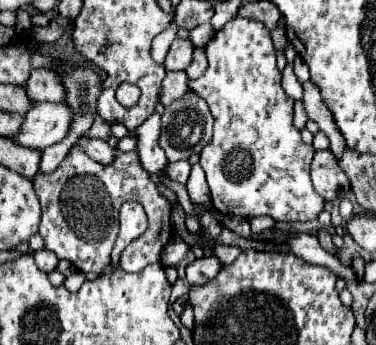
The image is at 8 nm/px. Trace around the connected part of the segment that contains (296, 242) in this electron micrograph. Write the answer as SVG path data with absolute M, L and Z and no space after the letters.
M302 233L302 235L288 235L286 237L286 245L290 247L290 251L298 257L304 257L308 263L312 265L322 265L330 271L334 271L340 279L344 279L346 283L354 283L356 275L354 275L354 269L348 267L348 265L342 265L332 253L324 251L316 239L316 235L308 235L308 233Z

